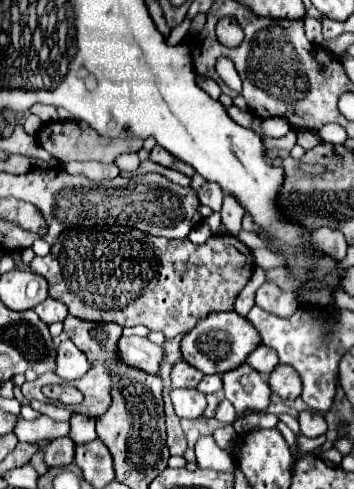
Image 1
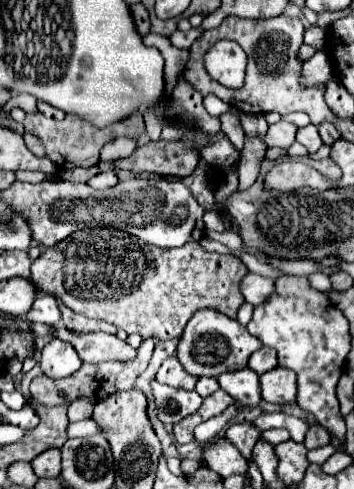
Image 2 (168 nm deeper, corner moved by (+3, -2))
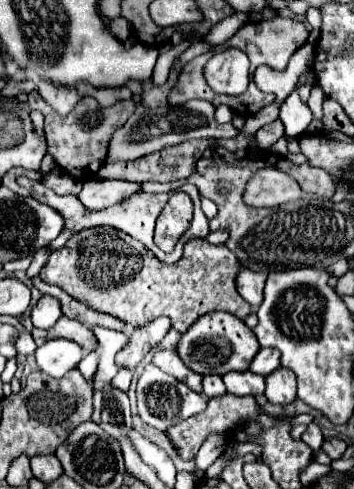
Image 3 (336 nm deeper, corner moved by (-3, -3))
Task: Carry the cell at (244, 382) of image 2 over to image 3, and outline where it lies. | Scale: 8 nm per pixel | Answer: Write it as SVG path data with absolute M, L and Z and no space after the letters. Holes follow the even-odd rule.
M251 370L245 372L229 372L223 376L223 382L227 386L227 392L235 396L257 396L265 392L265 376L259 376Z

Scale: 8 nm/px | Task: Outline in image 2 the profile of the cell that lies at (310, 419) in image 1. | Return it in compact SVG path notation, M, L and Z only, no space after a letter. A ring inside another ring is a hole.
M313 425L305 437L305 447L307 449L317 449L317 447L323 447L323 445L329 445L331 443L331 435L327 429L319 427L319 425Z

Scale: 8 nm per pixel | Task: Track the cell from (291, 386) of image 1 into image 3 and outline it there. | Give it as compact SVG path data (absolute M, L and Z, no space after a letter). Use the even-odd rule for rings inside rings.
M277 368L275 372L271 372L267 378L267 390L265 396L269 402L273 404L291 404L297 396L297 376L287 370L287 368Z

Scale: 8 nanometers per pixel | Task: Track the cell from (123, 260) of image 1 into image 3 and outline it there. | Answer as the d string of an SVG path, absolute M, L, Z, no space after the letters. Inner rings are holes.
M99 226L73 234L61 250L53 250L39 276L47 284L63 288L75 300L85 302L89 308L123 320L129 328L143 328L155 318L167 316L171 326L183 334L199 316L213 310L231 312L241 320L247 318L251 306L235 288L239 270L241 262L227 246L189 240L181 260L165 264L129 234Z

